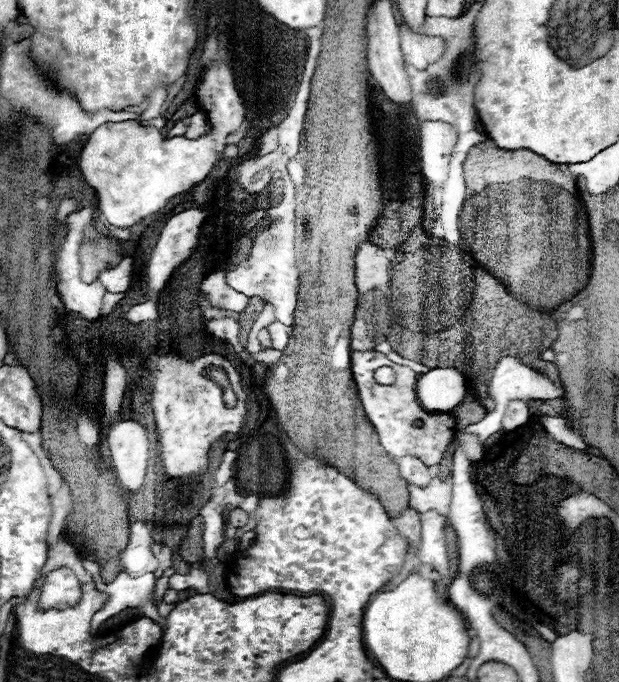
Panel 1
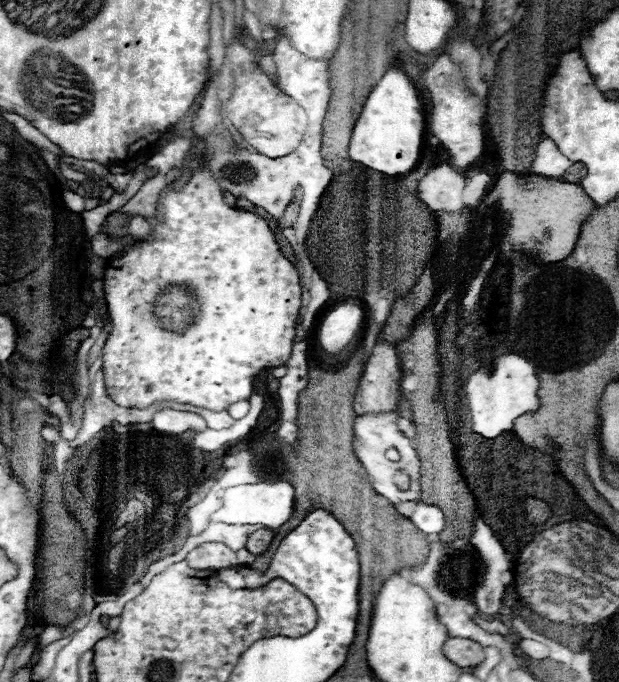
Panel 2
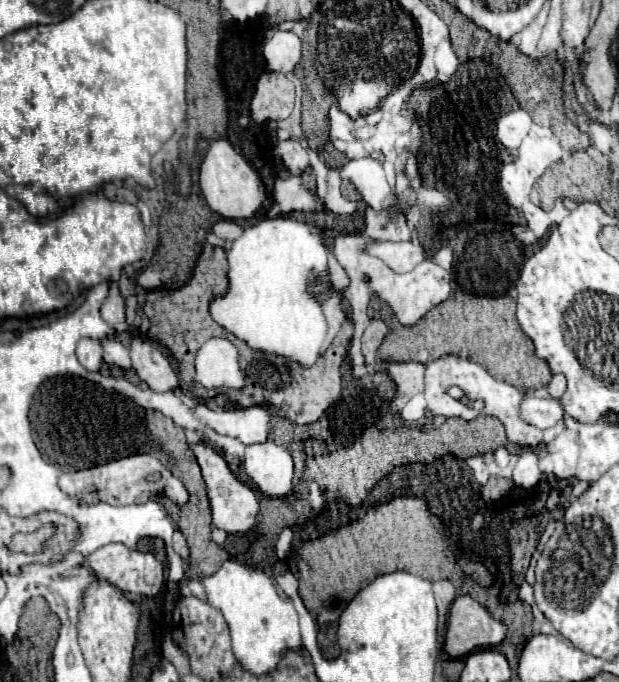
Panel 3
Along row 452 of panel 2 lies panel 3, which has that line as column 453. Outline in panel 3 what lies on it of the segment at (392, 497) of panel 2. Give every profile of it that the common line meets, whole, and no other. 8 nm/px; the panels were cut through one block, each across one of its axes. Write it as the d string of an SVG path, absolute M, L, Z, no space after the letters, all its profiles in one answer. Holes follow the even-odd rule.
M444 356L444 358L438 358L430 364L426 364L426 374L424 374L424 396L426 396L426 402L428 402L428 410L432 414L442 414L442 416L454 416L454 418L462 418L462 420L474 420L476 416L494 416L498 418L504 428L506 428L506 436L512 444L528 444L528 446L538 446L542 442L542 432L530 424L524 424L518 416L518 404L520 400L524 398L524 392L520 392L518 388L506 384L506 382L500 382L496 378L492 378L480 364L472 362L472 360L464 360L464 358L458 358L458 356ZM450 386L458 386L464 396L468 400L476 400L476 402L482 402L480 408L468 408L466 404L450 398L446 394L446 390Z

